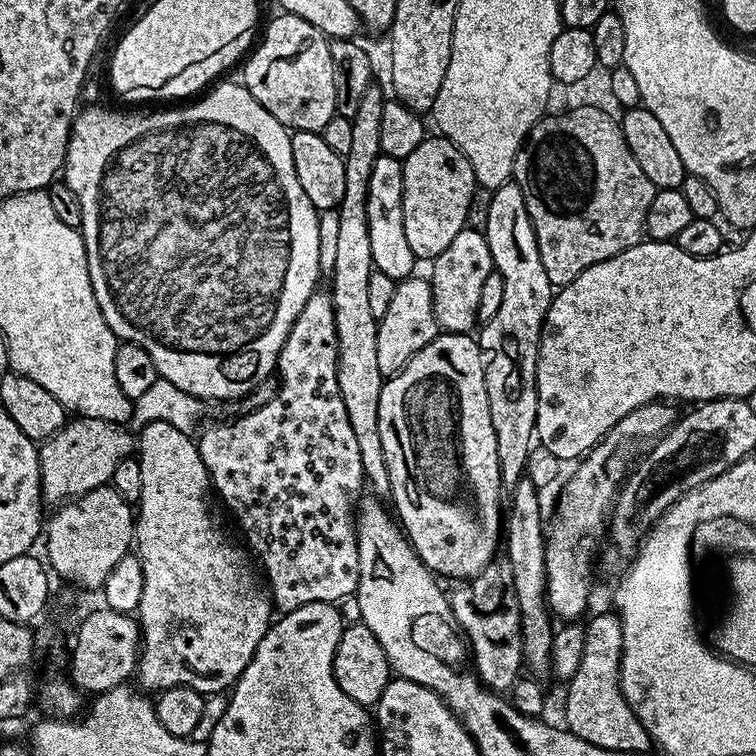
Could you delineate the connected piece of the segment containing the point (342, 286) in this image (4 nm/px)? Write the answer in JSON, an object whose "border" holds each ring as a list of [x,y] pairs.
{"border":[[[373,82],[362,94],[362,103],[352,119],[352,139],[350,154],[344,161],[346,170],[346,194],[342,194],[338,218],[338,243],[334,253],[334,270],[330,274],[330,291],[334,306],[334,326],[338,338],[338,386],[342,390],[342,402],[346,402],[346,412],[350,414],[350,424],[354,426],[354,436],[358,438],[358,448],[362,450],[364,475],[370,488],[380,498],[391,497],[390,474],[386,470],[386,454],[382,454],[382,438],[378,438],[378,398],[384,385],[385,376],[378,370],[378,330],[377,320],[370,310],[366,285],[373,272],[370,254],[370,228],[366,218],[366,202],[370,170],[382,153],[380,151],[380,131],[382,127],[382,106],[386,93]]]}

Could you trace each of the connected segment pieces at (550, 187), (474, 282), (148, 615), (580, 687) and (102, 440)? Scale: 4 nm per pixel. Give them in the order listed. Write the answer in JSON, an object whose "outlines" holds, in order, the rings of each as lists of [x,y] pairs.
{"outlines":[[[[572,108],[540,119],[514,158],[512,180],[522,190],[538,242],[538,258],[542,258],[546,278],[554,286],[574,282],[582,270],[590,270],[590,266],[641,243],[646,236],[647,211],[658,191],[630,154],[617,117],[600,108]]],[[[465,227],[431,263],[429,280],[434,294],[436,321],[447,332],[467,332],[477,325],[477,308],[483,283],[493,272],[493,258],[483,231]]],[[[150,422],[142,429],[139,429],[136,438],[136,459],[139,462],[139,470],[142,471],[142,494],[138,501],[138,511],[134,516],[134,552],[142,562],[142,602],[138,613],[141,639],[140,659],[134,673],[135,679],[137,681],[140,679],[141,686],[139,685],[139,687],[141,689],[156,688],[155,690],[163,690],[184,684],[188,688],[193,688],[205,694],[223,693],[225,690],[231,689],[235,685],[236,679],[244,673],[246,666],[251,662],[258,650],[258,642],[262,642],[262,638],[272,627],[274,623],[272,597],[265,581],[262,579],[261,573],[254,567],[249,553],[239,543],[236,545],[228,537],[227,530],[220,525],[220,520],[216,517],[215,510],[212,509],[214,489],[205,463],[202,462],[199,445],[195,442],[195,439],[189,433],[178,430],[168,422]]],[[[615,611],[593,615],[584,633],[586,646],[582,663],[567,681],[568,701],[564,704],[567,731],[599,748],[620,752],[644,752],[650,748],[650,737],[642,722],[632,711],[620,688],[620,659],[624,653],[624,627]]],[[[76,418],[73,421],[73,424],[72,421],[65,423],[60,431],[39,445],[40,490],[45,501],[67,502],[95,488],[105,487],[111,481],[114,474],[114,466],[118,466],[118,462],[125,459],[133,451],[133,437],[128,437],[124,433],[125,429],[123,427],[110,422],[102,422],[101,420]]]]}

